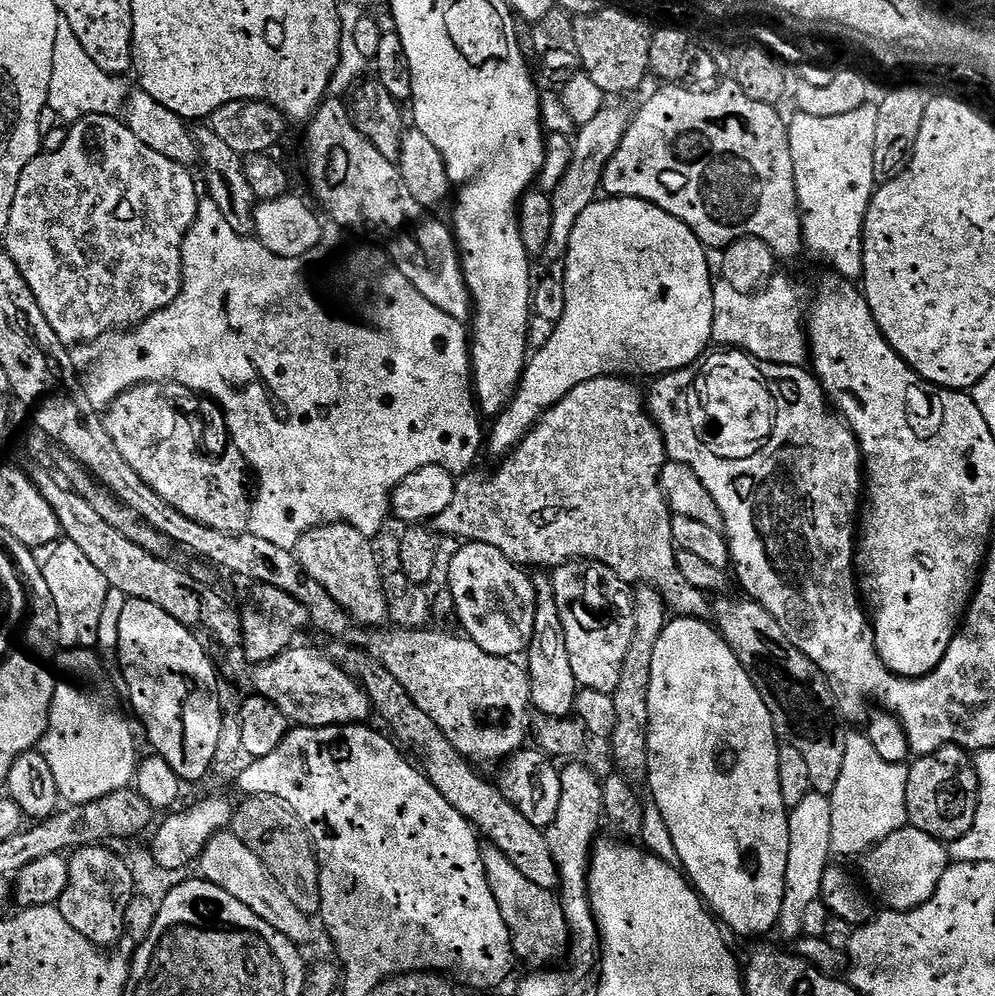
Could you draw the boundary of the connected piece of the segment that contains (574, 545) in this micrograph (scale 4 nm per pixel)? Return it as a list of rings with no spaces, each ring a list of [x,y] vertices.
[[[603,376],[594,378],[590,382],[582,382],[582,386],[574,386],[574,390],[570,390],[570,394],[566,394],[566,398],[562,398],[562,402],[558,402],[550,411],[546,412],[542,419],[529,430],[523,442],[513,452],[503,457],[501,464],[504,465],[493,476],[483,476],[482,473],[476,472],[477,470],[461,475],[457,479],[454,499],[450,501],[450,506],[446,506],[446,510],[442,510],[442,514],[438,514],[430,521],[431,527],[441,537],[453,536],[456,542],[494,546],[494,550],[502,550],[502,554],[506,554],[506,558],[510,558],[521,566],[529,566],[528,564],[559,566],[567,564],[569,560],[596,560],[610,570],[614,570],[614,574],[618,574],[618,578],[622,578],[630,586],[640,585],[658,590],[658,594],[662,594],[665,604],[677,617],[707,617],[710,612],[709,597],[705,593],[699,592],[694,586],[690,586],[690,582],[686,582],[686,578],[682,578],[682,572],[678,570],[676,562],[678,549],[672,540],[674,513],[668,507],[666,498],[660,489],[660,475],[668,460],[668,452],[664,448],[664,435],[660,433],[660,427],[652,421],[652,414],[646,407],[645,393],[642,388],[640,392],[640,388],[636,384],[639,383],[623,376]]]

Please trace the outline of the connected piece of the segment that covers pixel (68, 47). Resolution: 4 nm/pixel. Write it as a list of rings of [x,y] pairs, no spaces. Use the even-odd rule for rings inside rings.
[[[64,16],[58,18],[58,38],[54,38],[54,70],[50,74],[50,90],[48,91],[48,106],[52,107],[61,121],[75,122],[83,116],[116,116],[123,113],[124,103],[128,101],[130,85],[120,76],[112,76],[102,66],[97,66],[86,54],[82,42],[70,30],[70,22]]]

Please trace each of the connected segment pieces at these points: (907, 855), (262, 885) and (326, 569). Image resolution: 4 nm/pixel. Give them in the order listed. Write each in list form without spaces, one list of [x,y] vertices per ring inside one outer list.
[[[905,826],[894,830],[894,834],[878,842],[875,848],[868,849],[860,862],[860,872],[864,875],[863,887],[873,897],[876,895],[884,903],[885,909],[909,912],[911,908],[926,903],[934,894],[938,882],[944,877],[944,871],[948,869],[950,859],[945,841],[935,840],[922,830]]]
[[[225,830],[210,838],[199,858],[199,868],[199,875],[203,879],[214,886],[222,886],[226,894],[234,894],[234,898],[238,898],[242,906],[250,906],[250,910],[254,910],[254,914],[258,914],[262,922],[270,922],[270,926],[274,926],[278,934],[282,934],[293,944],[304,946],[311,938],[313,921],[305,912],[298,910],[298,906],[294,906],[290,898],[286,898],[286,894],[280,889],[278,882],[274,882],[258,854],[254,854],[254,850],[250,850],[250,846],[246,846],[246,842],[242,842],[242,838],[235,836],[232,831]]]
[[[346,523],[319,524],[305,532],[295,546],[295,553],[304,572],[318,582],[345,608],[353,621],[360,626],[380,626],[388,620],[388,607],[384,593],[384,576],[380,564],[376,561],[376,552],[372,549],[373,541],[364,536],[354,526]]]

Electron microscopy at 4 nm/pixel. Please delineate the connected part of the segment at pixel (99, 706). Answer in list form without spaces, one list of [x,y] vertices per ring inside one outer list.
[[[70,648],[59,653],[60,672],[58,668],[48,729],[38,745],[54,774],[54,782],[58,782],[61,801],[68,806],[89,804],[129,787],[136,779],[136,736],[144,736],[143,724],[133,723],[133,728],[128,725],[120,700],[108,685],[95,654],[87,648]]]

